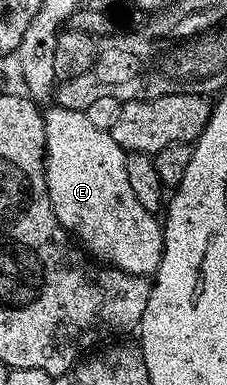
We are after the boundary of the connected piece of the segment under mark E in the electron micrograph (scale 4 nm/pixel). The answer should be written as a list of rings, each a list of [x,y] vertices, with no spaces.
[[[57,104],[51,106],[44,111],[47,150],[44,166],[47,194],[50,196],[55,218],[98,261],[133,275],[154,275],[164,250],[162,223],[152,211],[141,204],[141,200],[130,187],[127,152],[113,140],[110,131],[94,127],[86,111],[61,109]]]

